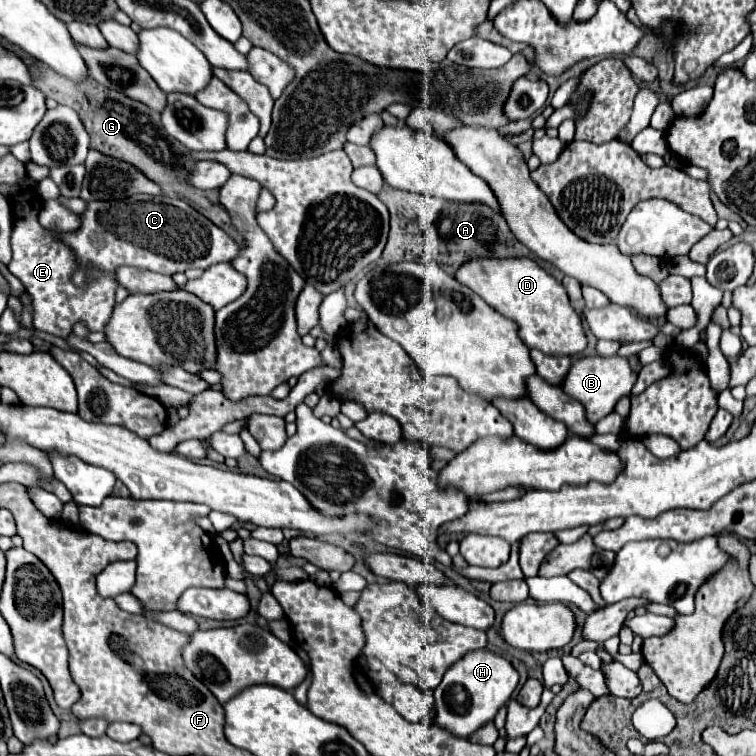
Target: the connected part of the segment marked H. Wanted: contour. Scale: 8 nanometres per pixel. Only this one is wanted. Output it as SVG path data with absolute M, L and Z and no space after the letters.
M488 648L470 650L444 672L442 682L434 690L436 718L426 724L438 724L460 738L468 738L476 728L494 720L498 708L510 700L516 684L518 672L506 658L490 652Z

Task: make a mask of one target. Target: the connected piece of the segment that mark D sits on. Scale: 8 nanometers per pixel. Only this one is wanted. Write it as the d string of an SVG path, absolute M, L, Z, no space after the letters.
M478 258L478 262L466 262L458 270L456 280L482 296L494 310L514 320L520 326L520 338L528 348L536 348L548 356L576 356L586 350L588 340L582 328L578 312L572 308L568 294L560 282L546 274L530 258L514 258L502 262L490 262Z

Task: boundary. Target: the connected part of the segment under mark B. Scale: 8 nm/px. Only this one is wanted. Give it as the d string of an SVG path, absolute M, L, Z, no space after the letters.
M586 356L580 358L572 364L570 374L566 376L566 386L562 386L562 390L572 396L574 400L578 400L580 404L584 404L588 418L596 424L602 416L606 416L608 412L614 410L616 402L624 396L628 396L632 392L632 386L636 384L638 374L632 370L630 358L624 356Z

